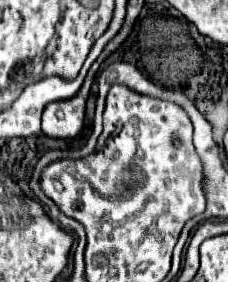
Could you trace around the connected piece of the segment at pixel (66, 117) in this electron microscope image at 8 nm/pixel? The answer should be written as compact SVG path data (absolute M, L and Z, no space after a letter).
M86 82L80 88L80 94L76 94L76 98L70 98L68 102L54 102L44 110L42 132L48 138L66 140L66 138L76 138L82 132L90 86L92 84Z

